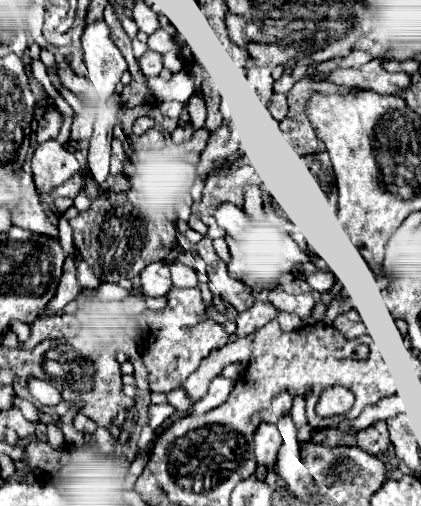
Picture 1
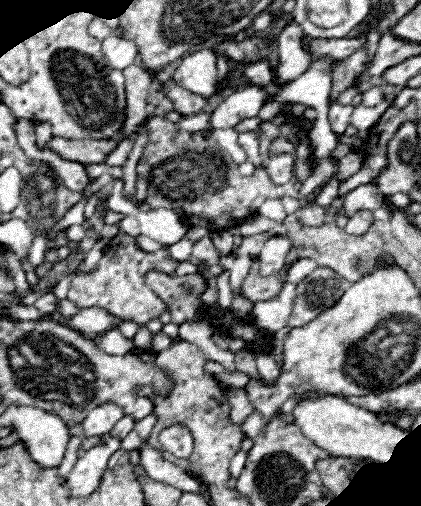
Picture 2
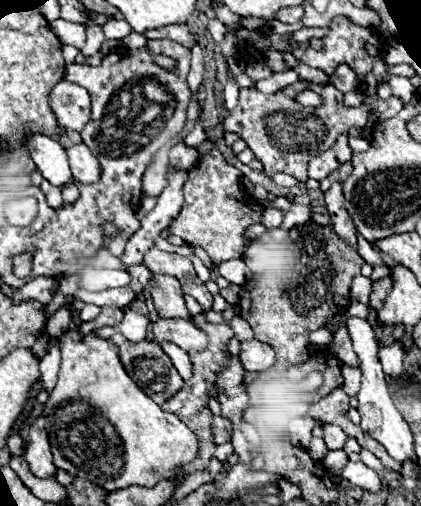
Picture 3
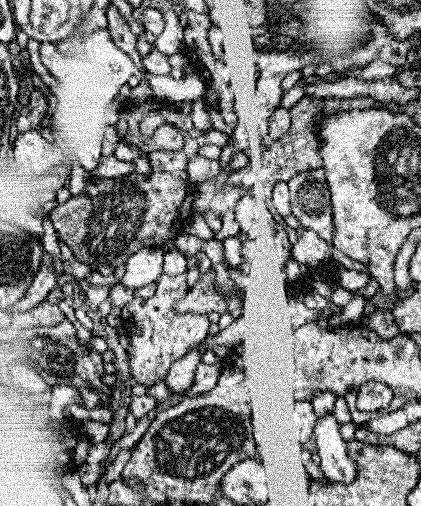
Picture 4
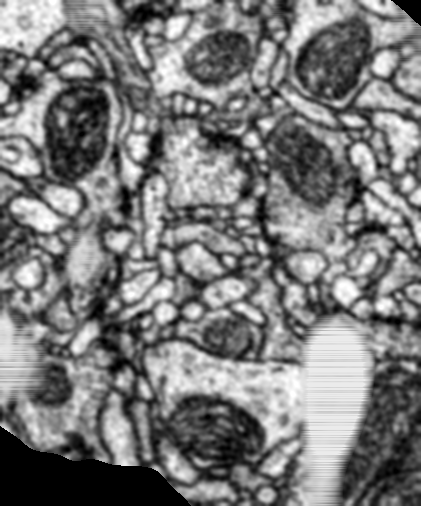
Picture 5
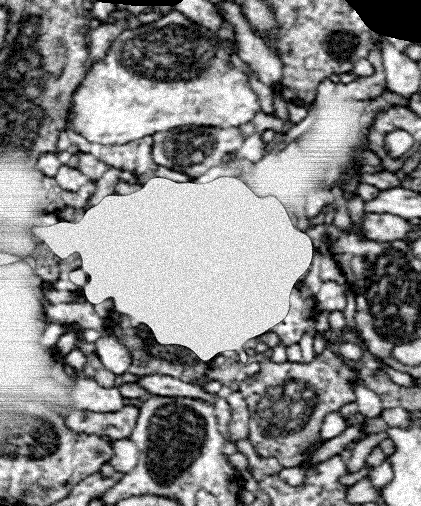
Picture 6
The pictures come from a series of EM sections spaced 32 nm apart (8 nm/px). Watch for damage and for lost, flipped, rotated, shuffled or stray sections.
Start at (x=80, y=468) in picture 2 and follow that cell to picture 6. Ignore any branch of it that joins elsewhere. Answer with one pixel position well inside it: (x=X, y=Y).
(x=395, y=200)

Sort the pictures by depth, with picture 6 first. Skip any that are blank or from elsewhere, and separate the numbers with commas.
6, 5, 3, 1, 4, 2

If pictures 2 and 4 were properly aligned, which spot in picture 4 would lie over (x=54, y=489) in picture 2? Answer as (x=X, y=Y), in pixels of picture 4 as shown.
(x=333, y=501)

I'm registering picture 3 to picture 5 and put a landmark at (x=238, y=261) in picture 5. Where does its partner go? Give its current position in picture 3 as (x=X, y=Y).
(x=199, y=312)

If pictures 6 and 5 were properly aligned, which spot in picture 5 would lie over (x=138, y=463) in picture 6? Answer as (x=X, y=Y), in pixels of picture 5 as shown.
(x=372, y=51)

